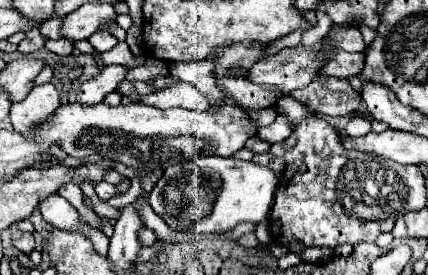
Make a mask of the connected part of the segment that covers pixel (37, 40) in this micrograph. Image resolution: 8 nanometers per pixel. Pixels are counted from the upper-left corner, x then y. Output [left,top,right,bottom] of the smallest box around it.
[18,27,44,55]

